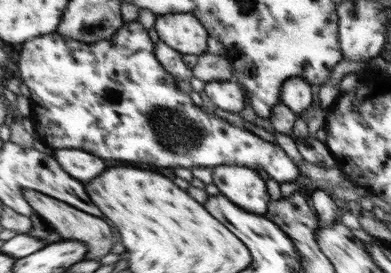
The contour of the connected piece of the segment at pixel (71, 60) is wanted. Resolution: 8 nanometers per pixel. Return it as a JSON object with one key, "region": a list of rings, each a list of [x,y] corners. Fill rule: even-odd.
{"region":[[[134,20],[128,24],[122,26],[119,32],[116,32],[110,39],[100,40],[99,42],[92,42],[91,44],[81,42],[80,40],[73,40],[72,38],[63,38],[59,34],[53,34],[53,36],[41,36],[41,38],[35,38],[35,40],[29,40],[27,44],[23,44],[23,52],[21,52],[21,60],[17,62],[20,77],[24,81],[24,84],[30,90],[31,101],[31,115],[30,120],[35,125],[35,130],[40,137],[40,140],[46,144],[53,151],[58,149],[79,149],[89,152],[89,154],[95,154],[103,160],[123,160],[123,162],[139,162],[139,164],[155,164],[155,166],[161,166],[161,168],[191,168],[191,166],[222,166],[222,165],[237,165],[247,168],[255,169],[256,171],[262,171],[269,178],[275,180],[275,182],[291,182],[295,180],[299,174],[299,168],[285,155],[283,150],[276,143],[269,143],[262,140],[250,131],[245,129],[239,129],[227,123],[225,119],[219,120],[203,110],[199,110],[197,106],[191,104],[191,100],[179,92],[175,88],[175,82],[171,78],[171,74],[167,73],[167,69],[162,65],[158,59],[156,52],[156,45],[153,44],[153,40],[149,38],[146,28],[143,28],[142,22]]]}

